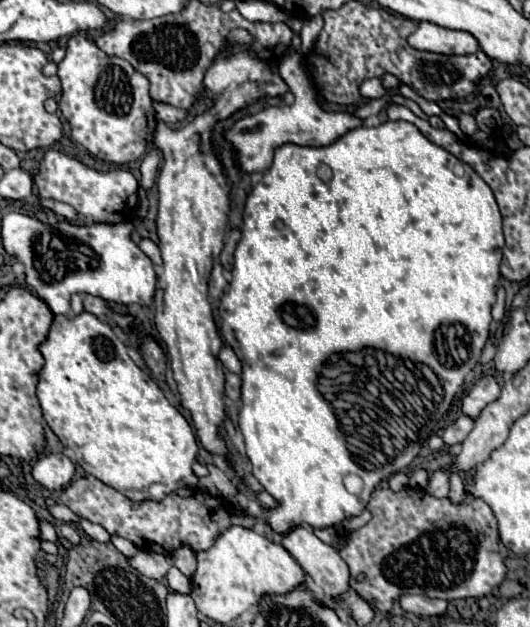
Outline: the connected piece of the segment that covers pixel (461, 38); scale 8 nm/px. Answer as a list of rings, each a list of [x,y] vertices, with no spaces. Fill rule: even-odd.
[[[420,21],[416,31],[408,37],[408,43],[414,49],[442,55],[472,55],[480,49],[478,41],[470,33],[446,29],[430,21]]]

